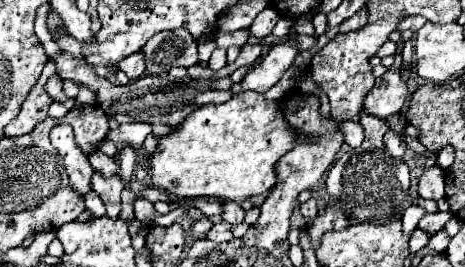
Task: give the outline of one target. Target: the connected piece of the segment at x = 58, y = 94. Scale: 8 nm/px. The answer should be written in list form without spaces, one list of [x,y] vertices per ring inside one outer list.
[[[55,75],[51,77],[46,84],[46,91],[54,101],[62,103],[75,103],[75,100],[69,98],[63,92],[63,80]]]

